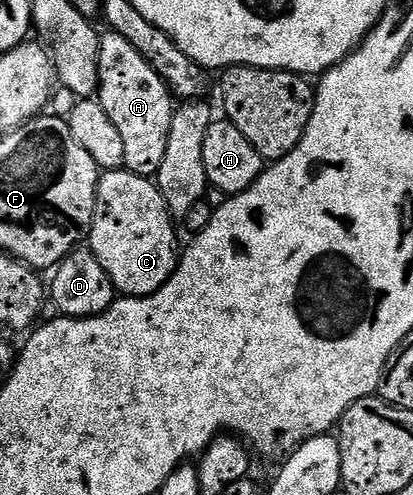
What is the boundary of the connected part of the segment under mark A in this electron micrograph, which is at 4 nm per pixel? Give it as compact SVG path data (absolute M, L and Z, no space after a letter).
M112 32L101 34L99 44L99 80L96 97L103 112L111 116L111 124L119 128L123 136L124 169L147 179L152 179L163 168L163 156L167 153L167 136L171 132L171 120L175 99L167 84L143 60L143 56L123 36Z

